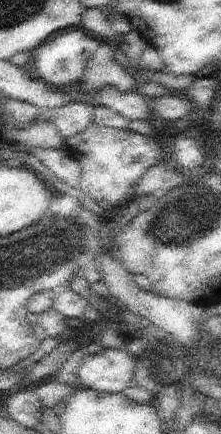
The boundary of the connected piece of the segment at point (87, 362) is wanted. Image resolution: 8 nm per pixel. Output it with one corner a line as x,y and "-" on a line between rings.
106,348
100,354
86,354
78,364
76,388
122,394
134,384
136,364
138,358
134,358
126,350

